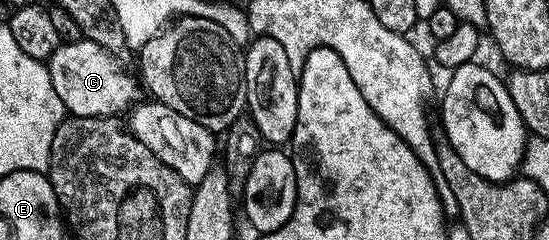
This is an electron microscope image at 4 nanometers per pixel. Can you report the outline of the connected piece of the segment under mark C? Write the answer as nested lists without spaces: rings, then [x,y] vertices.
[[[83,39],[63,42],[46,64],[58,99],[62,99],[65,110],[73,117],[116,117],[141,100],[141,82],[97,43]]]

